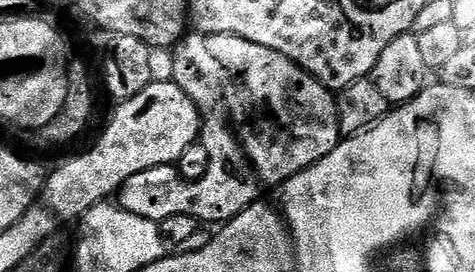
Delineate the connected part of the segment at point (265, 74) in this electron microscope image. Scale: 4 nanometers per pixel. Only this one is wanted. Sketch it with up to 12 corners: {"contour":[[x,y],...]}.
{"contour":[[188,32],[172,70],[210,152],[124,209],[223,224],[330,156],[337,95],[282,52]]}

